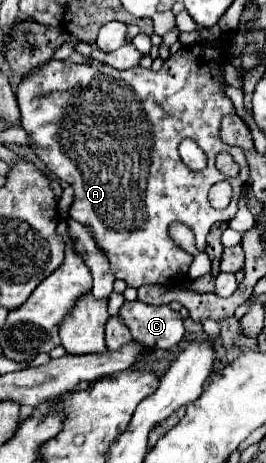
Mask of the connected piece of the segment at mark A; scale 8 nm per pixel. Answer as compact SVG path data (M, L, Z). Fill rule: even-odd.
M216 40L212 44L192 44L190 50L188 48L180 48L176 54L172 54L164 66L154 72L152 68L140 68L140 66L134 66L134 68L128 68L128 70L116 70L112 66L106 66L106 64L96 64L96 66L88 66L88 64L68 64L68 62L62 62L62 60L48 60L48 64L40 64L40 68L36 68L36 72L30 72L28 76L24 76L16 88L16 100L18 100L18 106L20 106L20 112L22 112L22 128L28 132L30 140L32 140L32 148L34 152L42 158L42 162L46 164L46 168L62 182L68 182L72 188L74 188L74 202L70 206L70 216L74 220L78 220L80 224L90 224L94 228L94 238L98 242L98 246L108 254L110 258L110 270L116 278L124 280L128 286L132 288L140 288L144 284L160 284L160 286L176 286L180 284L186 276L188 276L188 268L194 260L192 254L188 254L186 250L182 250L172 238L170 238L170 224L174 222L182 222L186 224L192 232L194 232L194 238L196 238L196 248L198 250L204 250L206 248L206 236L210 232L210 228L216 224L216 222L228 222L234 218L236 210L238 210L238 194L240 194L240 184L246 182L246 178L250 176L248 174L248 162L242 154L242 148L236 148L236 146L228 146L222 142L220 138L220 122L226 114L234 114L236 108L232 104L232 100L226 96L226 82L224 82L224 76L222 76L222 64L224 64L224 40ZM184 138L192 138L208 156L208 166L202 170L202 172L194 172L190 170L182 158L178 156L178 144L184 140ZM220 152L228 152L234 162L240 166L240 174L236 178L228 178L224 176L222 172L218 172L218 168L214 166L214 160L216 160L216 154ZM220 180L228 180L234 188L234 196L232 196L232 202L228 204L228 208L224 210L214 210L210 204L208 204L208 190L214 182L220 182Z

